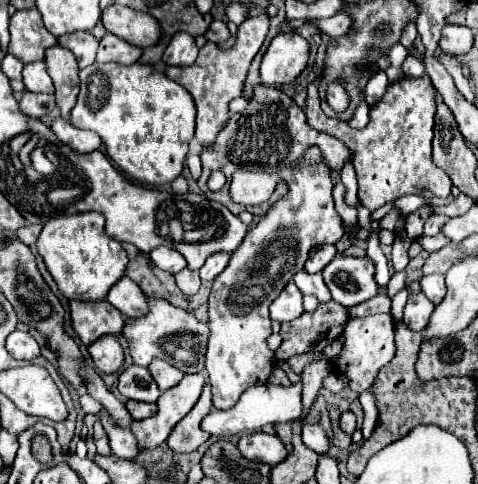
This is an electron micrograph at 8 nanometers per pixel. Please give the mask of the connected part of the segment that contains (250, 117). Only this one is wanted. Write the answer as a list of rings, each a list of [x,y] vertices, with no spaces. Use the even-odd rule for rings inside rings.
[[[258,85],[254,89],[254,97],[248,105],[246,111],[242,113],[234,113],[228,121],[228,125],[222,129],[222,133],[218,135],[218,141],[212,149],[204,149],[202,151],[202,175],[198,179],[198,187],[204,191],[204,195],[210,201],[218,201],[222,205],[226,205],[232,213],[240,213],[244,209],[248,209],[250,213],[254,213],[254,217],[264,217],[268,207],[278,201],[280,197],[286,195],[288,185],[276,185],[276,191],[272,195],[272,199],[268,199],[266,203],[260,203],[256,207],[244,207],[244,205],[236,205],[230,195],[228,195],[228,185],[230,185],[230,177],[236,169],[246,169],[246,171],[268,171],[268,173],[278,173],[280,169],[294,165],[298,161],[300,155],[304,155],[304,151],[312,145],[318,145],[324,153],[324,161],[328,161],[330,169],[340,171],[342,165],[348,159],[348,147],[338,141],[332,135],[326,135],[322,131],[316,131],[308,125],[306,113],[302,107],[298,107],[286,93],[282,93],[280,89],[274,87],[266,87],[266,85]],[[212,171],[222,171],[226,175],[226,185],[220,191],[210,191],[208,189],[208,177]]]

